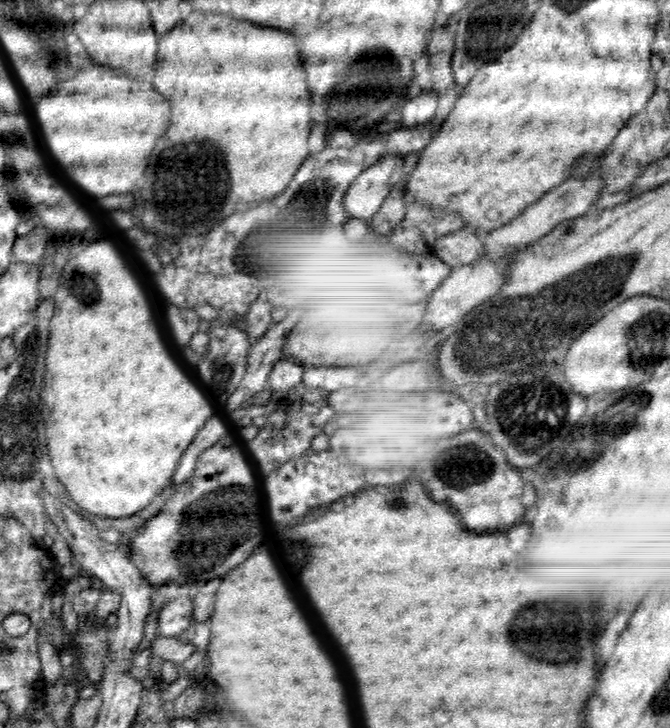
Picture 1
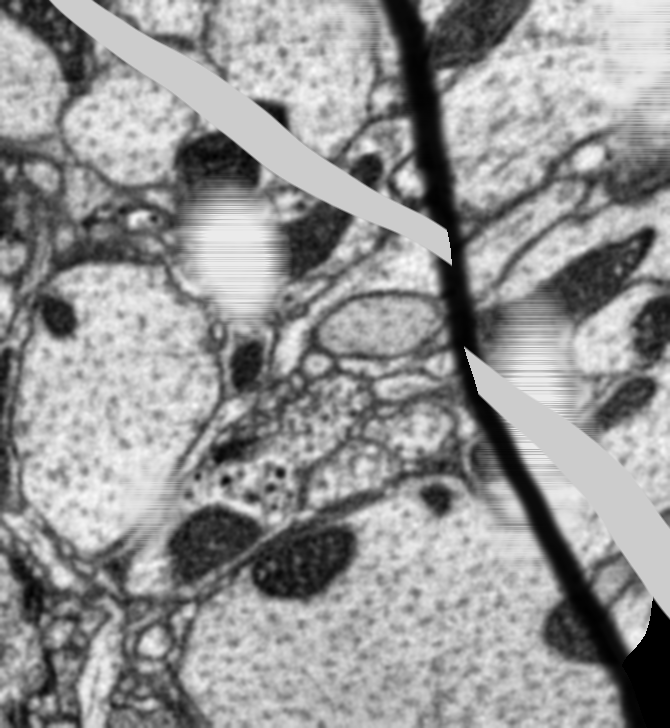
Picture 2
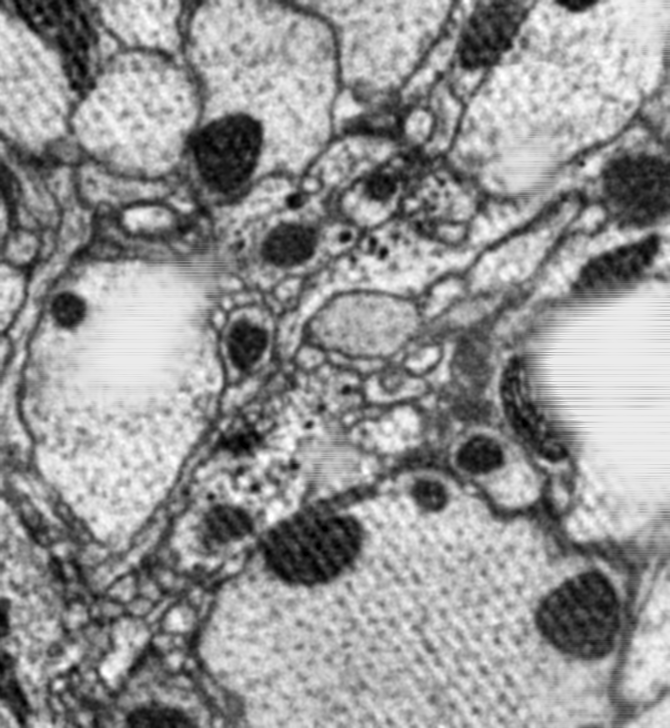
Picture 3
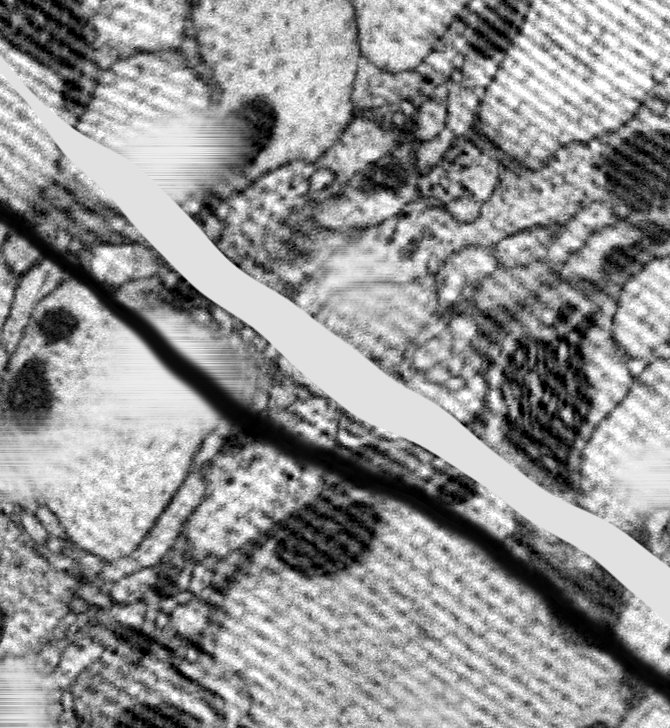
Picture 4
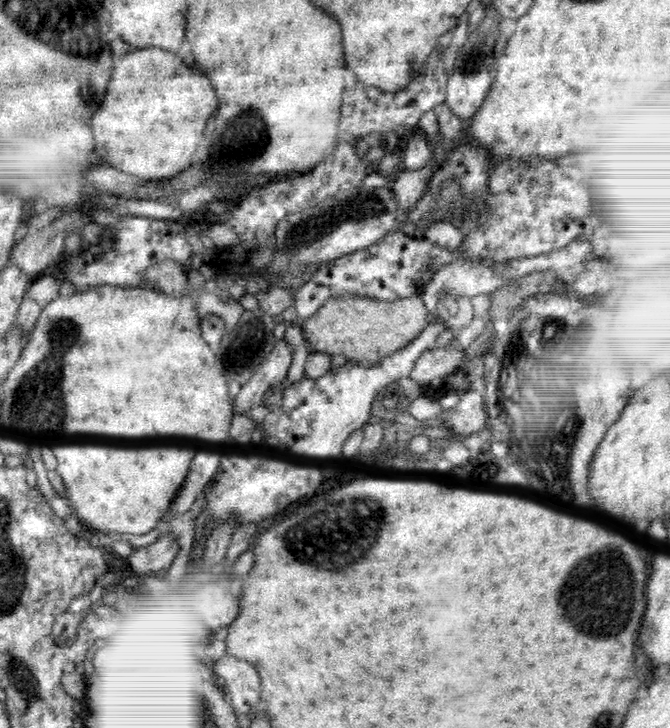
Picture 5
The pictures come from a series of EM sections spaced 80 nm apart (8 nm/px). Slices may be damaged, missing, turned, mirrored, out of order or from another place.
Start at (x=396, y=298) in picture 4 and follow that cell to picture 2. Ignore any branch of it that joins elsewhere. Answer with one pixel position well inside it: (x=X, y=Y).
(x=384, y=325)

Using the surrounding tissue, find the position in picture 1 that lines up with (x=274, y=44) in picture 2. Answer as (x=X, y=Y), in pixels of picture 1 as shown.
(x=221, y=76)

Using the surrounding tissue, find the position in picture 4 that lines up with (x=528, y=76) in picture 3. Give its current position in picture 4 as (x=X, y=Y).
(x=540, y=63)

